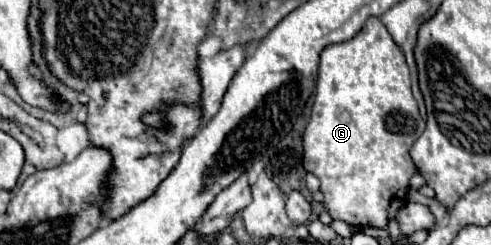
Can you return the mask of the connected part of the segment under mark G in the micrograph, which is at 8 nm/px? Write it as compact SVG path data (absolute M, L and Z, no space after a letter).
M368 17L366 25L362 27L362 31L352 37L350 41L344 43L336 43L336 45L328 45L322 55L320 55L320 71L318 71L318 81L316 81L316 99L314 99L314 107L312 107L312 117L310 123L306 125L304 131L304 169L314 173L320 179L320 191L324 193L324 209L328 209L332 219L340 219L352 227L378 227L378 229L386 229L388 221L396 217L396 213L400 211L400 207L404 205L402 201L408 195L408 185L410 185L410 177L418 173L412 157L410 157L410 147L416 143L416 139L422 135L422 131L426 129L426 121L420 117L418 113L418 105L416 99L412 97L410 91L410 71L404 59L404 53L400 51L400 47L394 43L392 35L388 33L386 25L378 19L378 17Z

